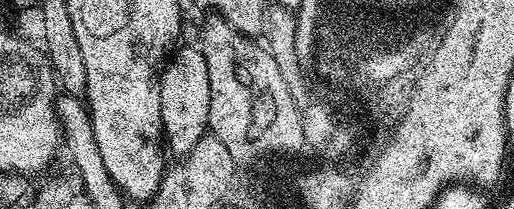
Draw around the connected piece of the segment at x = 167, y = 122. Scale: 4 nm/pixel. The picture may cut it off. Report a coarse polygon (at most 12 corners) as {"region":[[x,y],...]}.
{"region":[[199,47],[159,77],[164,144],[184,158],[207,135],[211,91]]}

